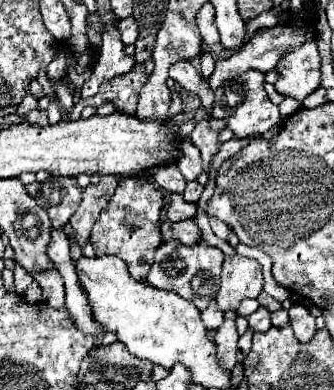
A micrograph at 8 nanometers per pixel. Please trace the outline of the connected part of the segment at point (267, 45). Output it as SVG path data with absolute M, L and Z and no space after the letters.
M278 24L278 26L274 26L274 28L262 28L262 30L258 30L258 32L252 36L252 40L250 40L238 54L234 54L234 56L228 58L228 60L224 60L224 58L218 56L224 48L222 48L220 44L216 44L214 50L210 49L210 53L212 52L212 56L216 58L216 70L214 70L214 74L208 78L208 82L210 82L212 88L218 88L224 80L234 78L236 74L240 74L240 72L244 72L244 70L250 70L250 68L258 68L258 70L262 70L262 72L274 70L276 64L278 64L278 60L280 60L286 52L292 52L294 48L300 48L300 46L302 46L302 40L304 40L304 38L306 38L306 30L304 30L304 28L294 28L294 26L288 26L288 24Z

